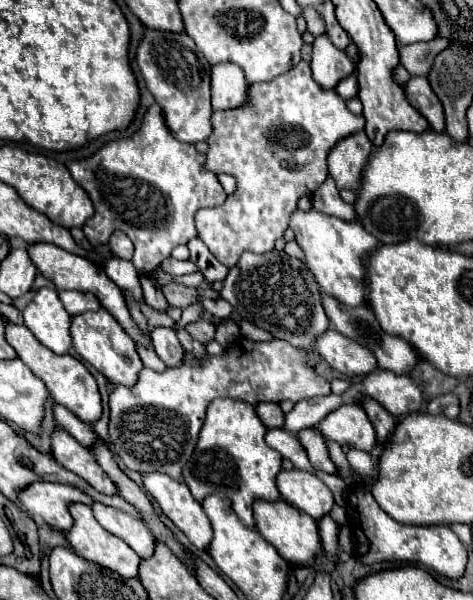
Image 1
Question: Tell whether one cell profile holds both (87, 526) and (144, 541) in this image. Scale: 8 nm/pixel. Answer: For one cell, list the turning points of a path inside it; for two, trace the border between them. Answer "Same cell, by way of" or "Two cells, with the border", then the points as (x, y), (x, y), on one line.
Two cells, with the border (91, 505), (94, 516), (100, 523), (100, 526), (126, 542), (141, 559)

